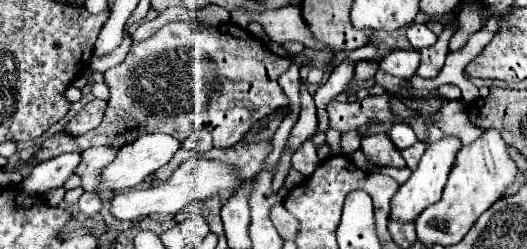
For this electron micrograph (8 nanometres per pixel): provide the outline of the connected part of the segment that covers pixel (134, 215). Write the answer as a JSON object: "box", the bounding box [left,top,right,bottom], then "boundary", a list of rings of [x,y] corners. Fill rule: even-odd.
{"box":[109,157,241,221],"boundary":[[[193,157],[185,163],[181,163],[181,167],[169,177],[169,181],[159,181],[145,189],[127,189],[127,191],[117,193],[111,199],[109,211],[117,221],[139,221],[141,217],[149,217],[155,213],[157,215],[175,215],[191,201],[205,201],[207,197],[217,195],[221,189],[233,191],[233,189],[237,189],[237,185],[241,185],[241,179],[237,177],[237,173],[231,165]]]}

